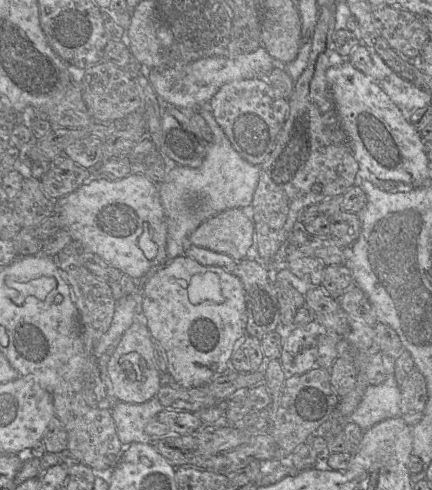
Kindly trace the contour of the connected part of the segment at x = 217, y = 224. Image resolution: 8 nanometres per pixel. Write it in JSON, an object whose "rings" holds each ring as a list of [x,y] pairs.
{"rings":[[[251,207],[231,208],[210,217],[191,234],[189,245],[223,253],[242,261],[253,243]]]}

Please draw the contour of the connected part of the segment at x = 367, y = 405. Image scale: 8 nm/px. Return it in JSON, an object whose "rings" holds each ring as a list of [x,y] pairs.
{"rings":[[[395,375],[378,385],[369,385],[357,408],[346,419],[356,423],[364,432],[373,425],[401,416],[401,388]]]}

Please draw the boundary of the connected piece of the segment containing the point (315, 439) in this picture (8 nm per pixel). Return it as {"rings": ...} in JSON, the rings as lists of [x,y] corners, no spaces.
{"rings":[[[312,433],[291,454],[292,471],[298,472],[314,467],[327,470],[328,465],[323,460],[327,460],[329,454],[325,437]]]}

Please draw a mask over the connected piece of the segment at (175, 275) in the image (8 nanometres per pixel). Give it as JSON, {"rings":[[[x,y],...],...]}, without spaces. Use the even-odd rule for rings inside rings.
{"rings":[[[185,254],[177,256],[171,261],[168,261],[160,270],[158,270],[143,286],[142,298],[142,316],[150,331],[150,334],[158,343],[166,357],[167,372],[172,376],[175,382],[182,388],[195,388],[204,386],[212,382],[216,377],[222,375],[226,370],[231,369],[231,358],[241,340],[246,334],[246,303],[243,285],[240,279],[223,268],[217,266],[204,266],[196,260],[186,256]]]}

